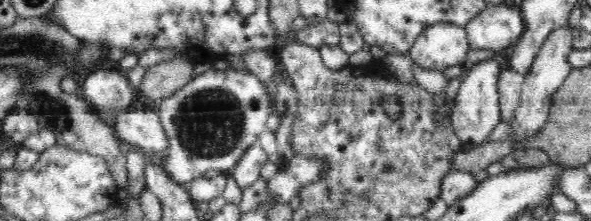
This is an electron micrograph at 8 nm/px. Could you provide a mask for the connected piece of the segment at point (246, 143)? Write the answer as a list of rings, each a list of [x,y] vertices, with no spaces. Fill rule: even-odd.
[[[229,69],[208,70],[192,78],[182,89],[161,100],[158,115],[168,136],[168,151],[162,164],[158,163],[167,174],[179,184],[191,182],[206,172],[216,170],[228,174],[243,157],[244,153],[258,145],[258,136],[265,131],[266,120],[272,115],[271,93],[266,84],[254,72]]]

